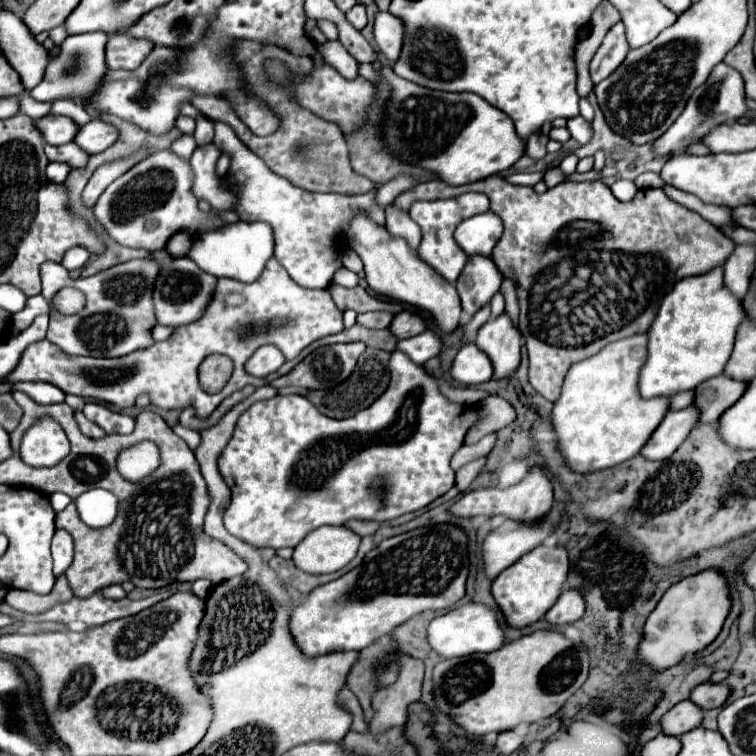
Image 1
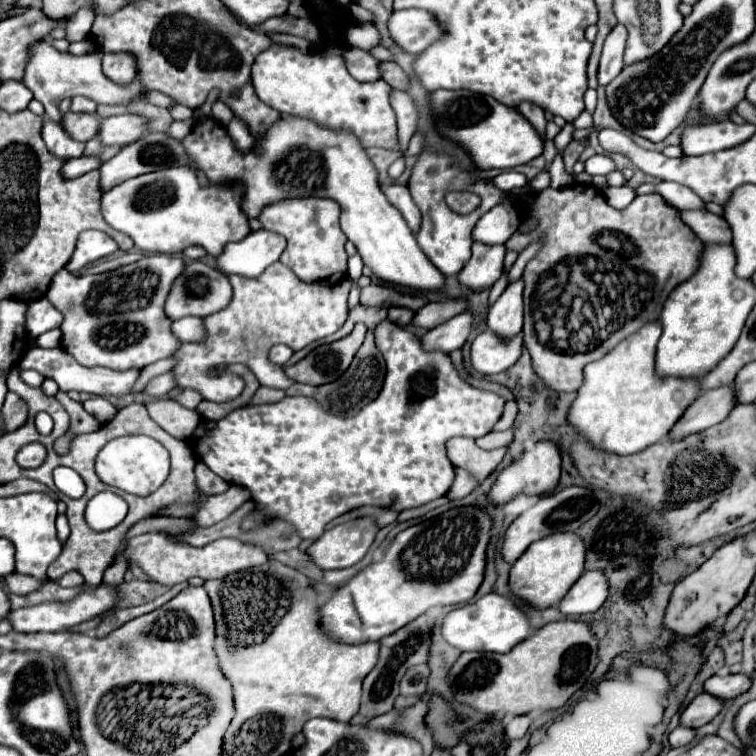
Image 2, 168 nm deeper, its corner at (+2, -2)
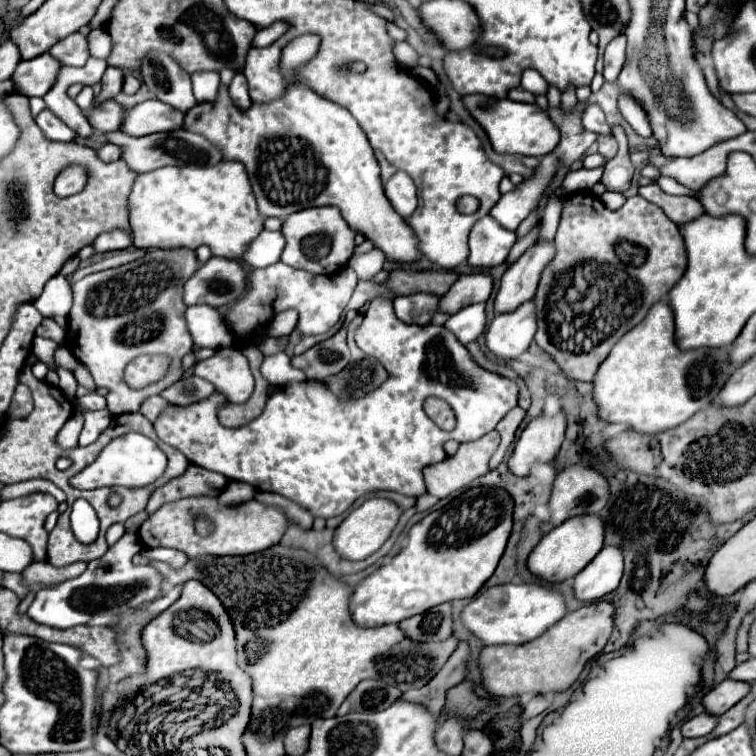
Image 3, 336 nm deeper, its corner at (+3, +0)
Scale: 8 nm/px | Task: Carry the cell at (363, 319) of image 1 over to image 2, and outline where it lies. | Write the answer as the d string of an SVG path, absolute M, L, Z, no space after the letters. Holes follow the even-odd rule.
M389 308L387 318L389 318L391 322L395 322L397 326L405 326L405 324L411 322L413 312L411 312L411 310L405 310L405 308Z

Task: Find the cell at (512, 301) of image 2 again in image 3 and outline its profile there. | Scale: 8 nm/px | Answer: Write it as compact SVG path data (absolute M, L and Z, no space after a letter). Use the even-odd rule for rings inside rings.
M540 240L538 244L530 246L502 276L502 284L494 300L496 312L512 312L528 298L534 298L540 274L554 256L554 240Z

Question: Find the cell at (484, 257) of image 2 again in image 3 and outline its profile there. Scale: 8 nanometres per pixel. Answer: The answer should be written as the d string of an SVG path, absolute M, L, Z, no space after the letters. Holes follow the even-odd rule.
M492 216L480 218L470 232L470 256L468 262L474 268L492 268L506 260L512 244L516 242L516 234L496 224Z

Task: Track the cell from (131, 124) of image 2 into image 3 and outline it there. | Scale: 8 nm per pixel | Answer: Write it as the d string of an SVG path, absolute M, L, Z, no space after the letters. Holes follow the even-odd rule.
M146 100L126 112L122 130L130 136L144 136L154 132L172 132L180 128L182 122L184 112L178 112L160 100Z

